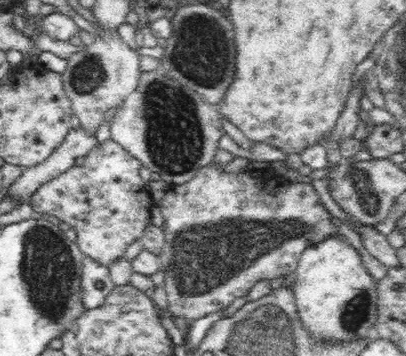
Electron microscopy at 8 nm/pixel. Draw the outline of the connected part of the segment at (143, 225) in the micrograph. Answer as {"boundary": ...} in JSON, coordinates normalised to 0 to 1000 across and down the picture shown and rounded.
{"boundary":[[[264,393],[224,421],[204,444],[202,466],[177,469],[170,480],[145,489],[138,506],[103,520],[81,551],[71,576],[94,598],[121,612],[145,612],[150,624],[170,626],[190,660],[190,685],[209,719],[224,719],[241,736],[268,747],[298,733],[310,697],[328,680],[347,674],[352,649],[372,635],[367,590],[377,579],[365,539],[365,522],[342,492],[347,461],[325,444],[293,404]]]}

